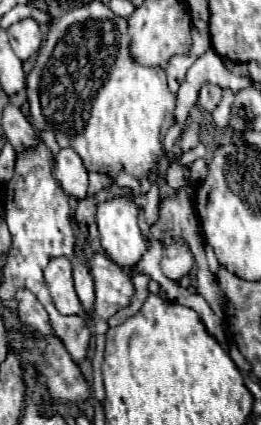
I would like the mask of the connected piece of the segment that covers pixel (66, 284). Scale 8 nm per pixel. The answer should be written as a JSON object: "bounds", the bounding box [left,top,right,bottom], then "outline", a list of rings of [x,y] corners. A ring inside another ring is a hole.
{"bounds":[45,256,81,314],"outline":[[[65,256],[53,258],[45,266],[45,282],[47,282],[53,302],[61,314],[79,314],[81,312],[81,302],[75,294],[71,272],[73,272],[71,260]]]}

